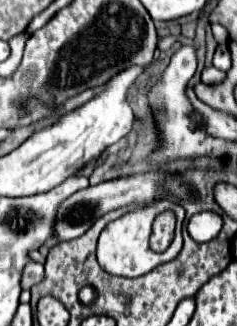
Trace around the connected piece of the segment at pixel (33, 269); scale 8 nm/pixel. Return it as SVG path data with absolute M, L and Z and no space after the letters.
M31 262L25 266L25 272L23 272L23 280L21 280L21 286L23 290L29 290L33 284L39 284L43 280L45 272L43 272L43 264L39 262Z

